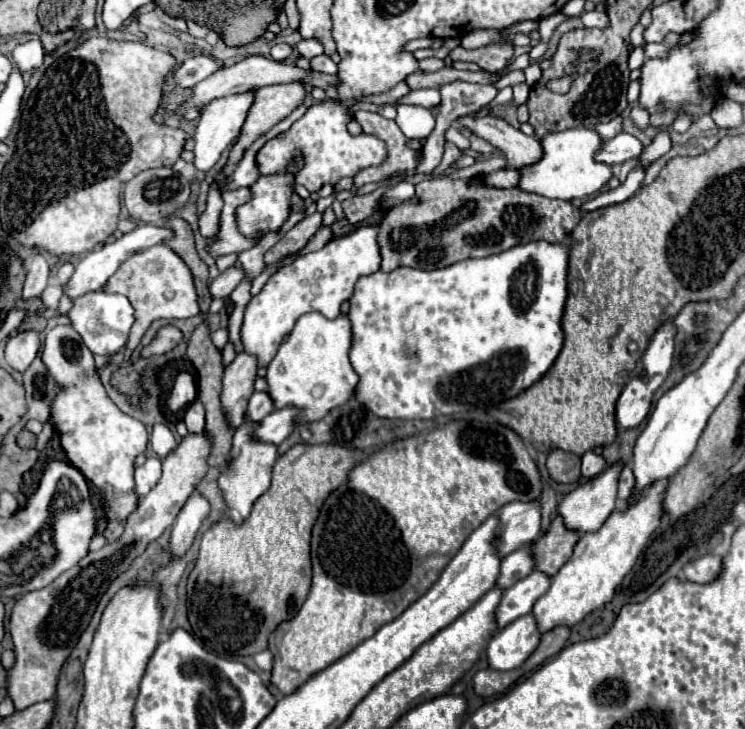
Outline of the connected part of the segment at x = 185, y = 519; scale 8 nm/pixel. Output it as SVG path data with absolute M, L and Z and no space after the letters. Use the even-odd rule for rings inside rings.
M193 492L189 496L187 504L181 508L181 512L171 528L169 552L173 558L179 558L189 550L189 546L191 546L203 518L207 518L207 514L209 514L209 502L201 494Z

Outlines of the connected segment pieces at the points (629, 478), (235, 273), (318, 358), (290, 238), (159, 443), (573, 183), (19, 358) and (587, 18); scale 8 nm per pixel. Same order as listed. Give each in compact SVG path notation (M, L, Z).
M625 466L621 472L621 478L619 478L619 504L627 502L627 498L633 492L633 484L635 484L633 470L631 470L631 466Z
M231 266L209 284L209 290L211 290L213 298L227 298L241 280L245 280L245 270Z
M307 312L301 316L267 366L267 392L271 394L275 408L295 406L303 410L299 414L299 422L305 424L321 420L331 408L345 404L359 382L359 376L349 362L351 342L353 332L347 314L339 314L335 320L327 320L319 312Z
M319 212L303 218L289 234L285 234L271 250L265 252L265 262L273 264L273 262L285 258L287 254L301 250L309 242L309 238L317 232L317 228L321 226L321 218L323 218L323 214L319 214Z
M155 424L151 434L151 446L159 458L165 458L177 446L177 442L173 438L173 432L165 424Z
M585 126L563 130L557 134L547 134L545 138L541 138L541 146L543 146L541 162L521 168L523 176L519 188L547 198L559 198L559 200L575 200L575 198L597 194L617 172L615 166L601 164L595 160L595 154L601 150L601 144L603 138L597 134L597 130Z
M17 332L9 338L5 348L5 360L13 370L25 372L39 352L39 332Z
M597 10L583 14L581 20L583 20L585 28L607 28L607 26L609 26L607 14L605 14L605 12L597 12Z

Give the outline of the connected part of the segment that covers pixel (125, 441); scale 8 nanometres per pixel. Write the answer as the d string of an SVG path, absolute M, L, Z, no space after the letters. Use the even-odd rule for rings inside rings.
M69 324L55 326L47 334L41 360L59 386L55 400L51 402L51 422L59 430L61 448L65 450L69 464L81 472L81 460L85 460L85 472L81 474L99 488L103 496L103 508L107 514L103 536L105 542L111 544L121 538L125 520L135 512L135 458L147 448L147 430L143 422L123 414L107 396L93 354Z

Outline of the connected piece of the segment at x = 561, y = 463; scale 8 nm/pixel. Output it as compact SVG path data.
M553 450L547 458L547 470L551 474L551 478L555 482L563 482L563 484L573 484L579 482L581 472L579 472L579 456L573 452L565 452L565 450Z

